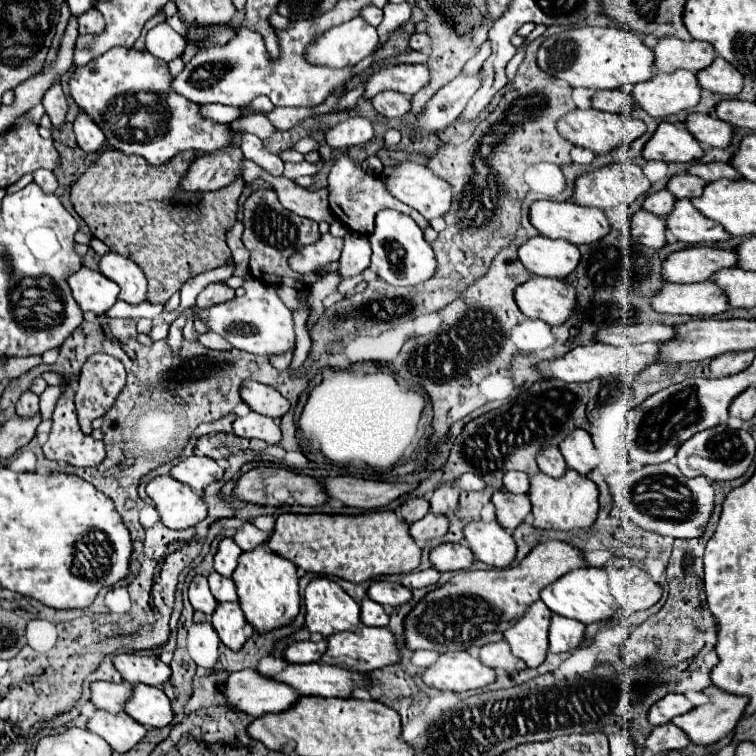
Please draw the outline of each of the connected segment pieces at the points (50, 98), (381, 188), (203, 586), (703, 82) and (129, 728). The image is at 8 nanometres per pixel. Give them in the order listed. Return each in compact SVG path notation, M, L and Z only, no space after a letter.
M54 84L52 88L48 88L48 92L44 94L42 104L46 108L46 114L52 120L52 126L56 130L60 130L64 126L64 122L66 122L66 112L68 112L68 104L66 104L66 98L62 94L62 86Z
M338 152L338 154L334 154L332 162L334 162L334 164L332 164L330 174L328 174L328 188L330 188L328 200L330 200L330 210L332 210L334 216L336 216L342 224L346 224L352 232L356 232L356 234L360 234L360 236L370 236L372 230L374 230L374 218L376 218L376 214L378 214L380 210L384 210L384 208L394 208L394 210L400 210L400 212L412 216L422 230L430 226L430 222L428 222L424 216L420 216L416 210L408 208L408 206L402 204L400 200L396 200L396 198L388 192L388 188L386 188L386 184L384 184L384 180L382 180L380 176L374 176L374 174L364 172L362 166L358 166L358 164L348 156L348 152Z
M196 576L192 582L190 582L190 590L188 590L188 596L190 596L190 604L194 606L194 610L200 610L204 614L214 614L216 610L216 600L208 588L208 582L204 576Z
M716 58L712 68L704 68L704 72L698 72L696 78L700 88L722 94L726 98L736 98L744 86L742 74L724 58Z
M98 710L90 718L88 730L102 736L112 746L112 750L120 752L120 754L130 752L138 742L144 740L144 736L148 732L142 724L138 724L126 712L120 712L118 716L114 716L104 710Z

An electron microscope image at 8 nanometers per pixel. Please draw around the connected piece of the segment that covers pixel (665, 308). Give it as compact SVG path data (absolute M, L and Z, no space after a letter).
M714 282L704 284L664 284L662 292L654 296L652 306L666 314L686 316L716 316L728 310L728 298Z

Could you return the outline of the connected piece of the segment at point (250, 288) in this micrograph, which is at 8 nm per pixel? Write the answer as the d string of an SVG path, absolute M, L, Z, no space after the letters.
M248 280L244 286L246 294L242 298L234 298L228 304L212 306L210 310L200 312L200 316L208 320L210 330L220 332L220 336L224 336L234 348L260 356L278 356L288 350L294 350L296 332L292 312L278 298L276 290L268 284L262 284L260 280Z

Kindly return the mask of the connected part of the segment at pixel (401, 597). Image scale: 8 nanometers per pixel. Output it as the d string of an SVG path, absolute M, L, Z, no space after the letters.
M376 580L376 582L372 582L372 586L368 590L368 598L372 598L374 602L378 602L382 606L398 608L398 606L402 606L402 604L412 600L412 592L402 584Z

